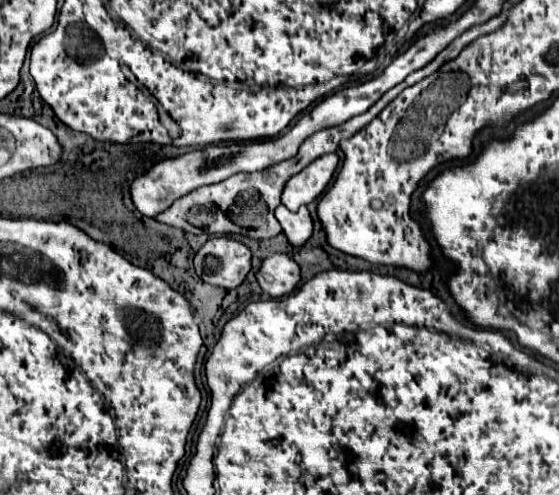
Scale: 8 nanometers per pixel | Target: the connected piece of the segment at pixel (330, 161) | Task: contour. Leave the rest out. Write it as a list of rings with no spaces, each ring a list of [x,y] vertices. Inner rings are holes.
[[[335,152],[315,158],[307,168],[287,180],[281,194],[281,202],[289,210],[297,210],[299,206],[311,204],[311,200],[315,200],[327,188],[337,164],[339,156]]]

